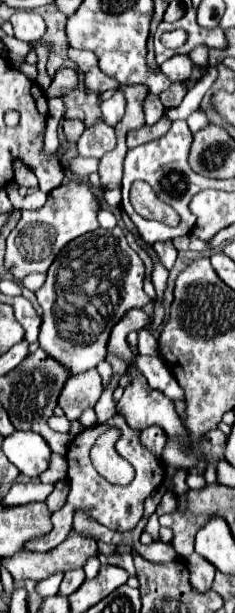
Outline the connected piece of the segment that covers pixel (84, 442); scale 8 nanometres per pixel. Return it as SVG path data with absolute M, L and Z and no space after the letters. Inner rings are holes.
M121 415L111 417L107 421L107 425L93 425L93 427L87 427L87 431L83 429L69 445L67 463L69 463L69 473L67 473L67 477L69 477L69 495L67 495L65 505L59 511L53 513L53 531L49 535L41 535L41 539L29 539L29 543L25 543L25 551L49 551L49 549L57 547L59 543L63 543L63 539L67 539L69 533L73 531L73 515L75 515L77 509L93 513L93 519L97 519L97 523L101 523L105 527L111 527L115 531L121 531L121 533L123 531L133 531L135 525L139 523L139 519L143 517L143 501L161 485L161 481L165 477L161 461L157 457L153 457L141 445L139 433L131 431ZM105 429L119 429L121 431L121 437L119 437L115 449L117 449L119 455L123 455L135 467L135 479L125 487L105 481L95 471L95 467L91 465L91 459L89 459L91 445L95 445L95 441L99 439L101 433L105 433Z

